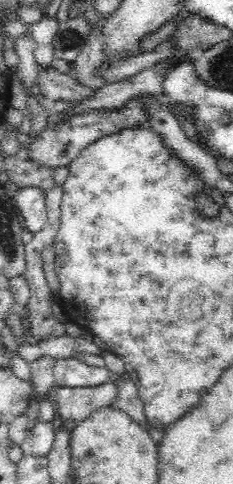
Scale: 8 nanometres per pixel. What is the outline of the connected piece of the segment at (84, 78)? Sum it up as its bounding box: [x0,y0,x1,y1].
[71,29,106,91]

